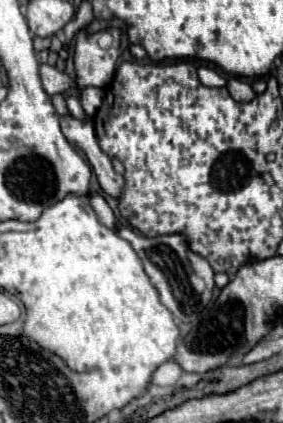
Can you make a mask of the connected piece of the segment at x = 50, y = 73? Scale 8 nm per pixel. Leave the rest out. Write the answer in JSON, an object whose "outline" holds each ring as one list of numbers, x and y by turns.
{"outline":[[47,63,41,65,41,81,43,81,43,89,51,95,65,93,69,87,75,87,75,81,67,73,61,73]]}

